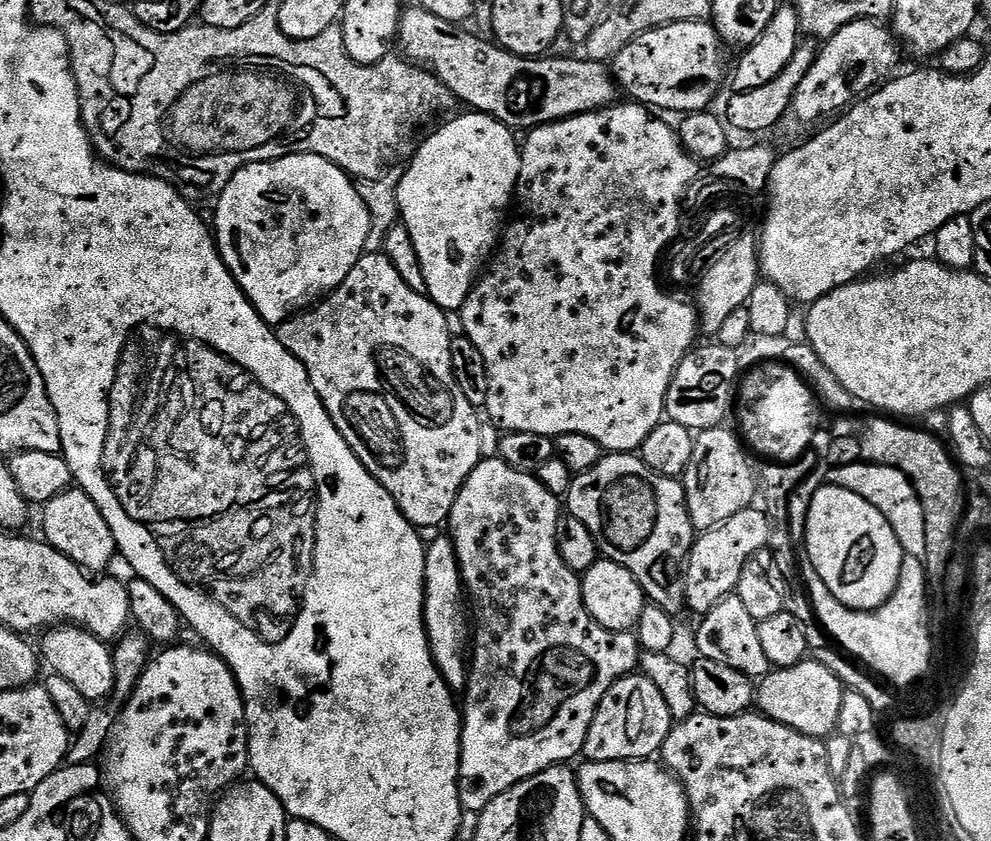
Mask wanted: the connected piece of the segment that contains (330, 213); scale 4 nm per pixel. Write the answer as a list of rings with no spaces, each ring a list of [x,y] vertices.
[[[299,152],[238,169],[218,194],[220,201],[216,204],[214,223],[216,247],[236,285],[270,326],[279,326],[323,300],[365,255],[372,219],[361,189],[355,186],[353,177],[334,162],[318,154]]]

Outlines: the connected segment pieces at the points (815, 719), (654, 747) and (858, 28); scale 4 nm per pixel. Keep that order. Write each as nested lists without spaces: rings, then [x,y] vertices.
[[[806,658],[792,667],[773,669],[761,677],[757,685],[759,711],[810,737],[825,739],[837,731],[838,715],[842,710],[845,688],[832,671],[814,658]]]
[[[643,674],[624,676],[602,698],[586,734],[583,759],[588,762],[614,762],[615,760],[646,760],[661,751],[673,726],[666,698]]]
[[[876,18],[858,19],[842,26],[832,37],[823,41],[817,61],[793,96],[792,116],[796,115],[804,124],[812,124],[823,116],[835,117],[869,95],[897,71],[895,68],[900,60],[901,45],[893,29],[888,26],[883,28],[880,22]]]

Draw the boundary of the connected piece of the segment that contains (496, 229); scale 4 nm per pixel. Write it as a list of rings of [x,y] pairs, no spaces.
[[[468,110],[465,113],[465,116],[456,116],[449,124],[442,125],[437,132],[430,133],[424,141],[419,141],[420,149],[418,144],[411,153],[412,161],[408,169],[403,169],[398,186],[400,219],[408,228],[424,275],[424,292],[429,300],[433,300],[448,314],[459,313],[463,308],[478,279],[478,273],[497,251],[506,224],[504,215],[507,212],[509,215],[513,207],[516,184],[520,180],[522,148],[518,140],[516,144],[512,137],[515,136],[513,129],[485,112]]]

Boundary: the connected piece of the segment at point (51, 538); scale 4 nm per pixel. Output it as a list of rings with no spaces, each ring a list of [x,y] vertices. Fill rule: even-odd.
[[[73,486],[62,494],[58,494],[48,504],[43,505],[42,512],[44,512],[43,539],[51,544],[53,548],[57,548],[66,558],[73,560],[85,572],[100,574],[96,572],[102,571],[112,559],[117,559],[118,549],[114,542],[114,534],[110,530],[106,518],[102,518],[102,510],[98,510],[96,503],[80,487]]]

